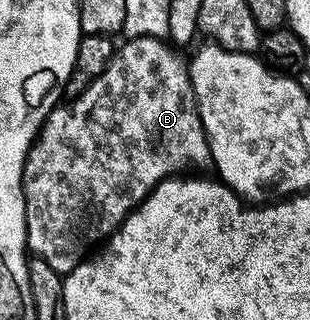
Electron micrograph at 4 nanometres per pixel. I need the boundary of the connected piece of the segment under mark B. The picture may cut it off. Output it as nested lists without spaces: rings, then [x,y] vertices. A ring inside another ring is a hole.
[[[142,37],[141,39],[128,39],[125,44],[125,47],[121,46],[113,55],[110,65],[102,73],[102,77],[98,77],[97,81],[92,82],[76,99],[52,109],[44,120],[43,126],[40,127],[40,132],[35,142],[32,143],[31,149],[28,150],[27,159],[23,165],[23,195],[24,208],[26,209],[28,250],[37,258],[46,261],[55,272],[70,269],[78,259],[77,255],[81,252],[82,245],[79,237],[80,230],[77,227],[92,227],[92,221],[110,221],[110,211],[124,213],[130,205],[134,205],[146,193],[148,187],[160,175],[176,170],[177,167],[187,166],[188,162],[196,162],[197,165],[202,165],[212,158],[204,126],[200,120],[200,115],[196,112],[196,98],[194,97],[192,82],[188,76],[187,62],[183,58],[180,60],[174,53],[176,51],[164,39]],[[115,169],[128,169],[129,179],[124,180]]]

